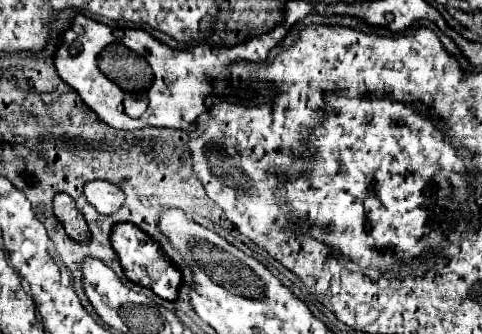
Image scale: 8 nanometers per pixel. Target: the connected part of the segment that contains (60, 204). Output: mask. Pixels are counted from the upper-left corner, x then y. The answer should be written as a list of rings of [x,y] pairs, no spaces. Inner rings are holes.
[[[59,193],[53,199],[53,213],[55,217],[61,221],[61,225],[65,227],[67,235],[77,241],[77,243],[87,243],[89,239],[89,231],[87,231],[87,223],[83,219],[83,215],[79,213],[75,201],[67,195],[67,193]]]

